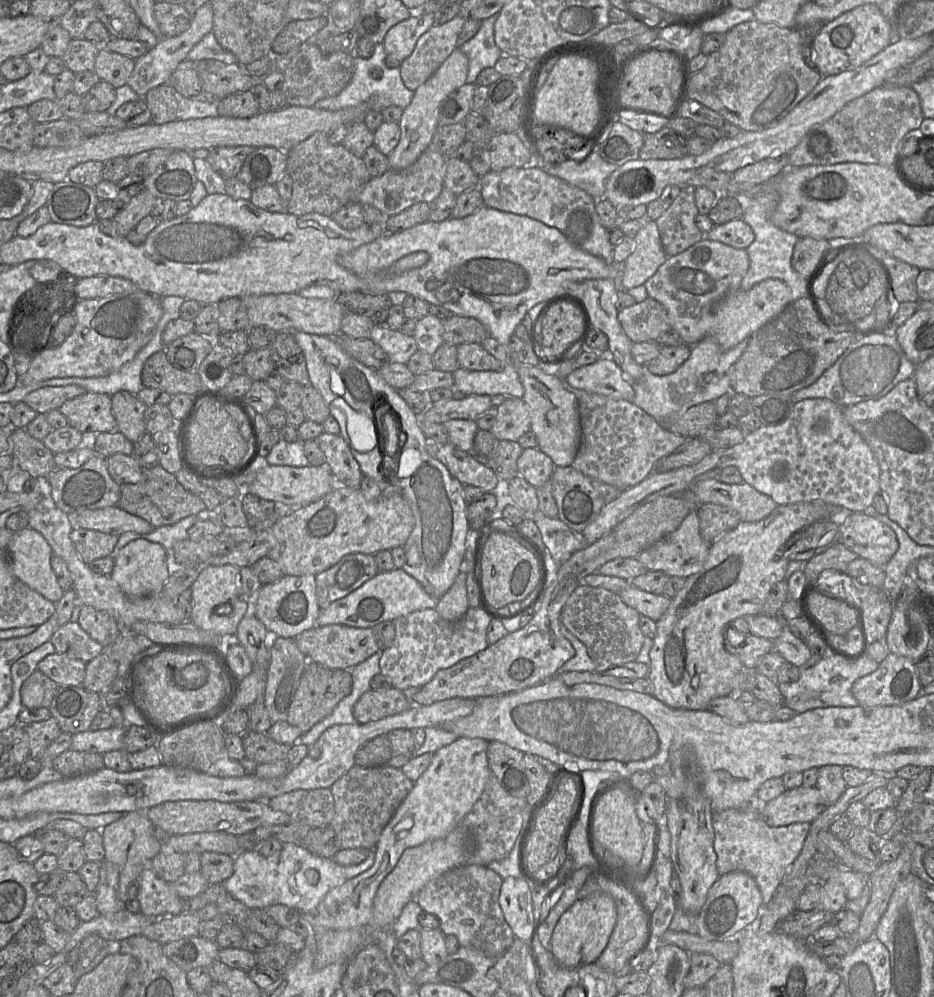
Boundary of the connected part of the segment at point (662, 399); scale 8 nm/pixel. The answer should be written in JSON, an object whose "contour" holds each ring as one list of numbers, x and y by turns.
{"contour":[[707,337,691,346,688,359,674,372,659,376,645,370,640,379,631,381,635,392,631,402,653,416,664,427,669,416,685,412,698,404,715,402,722,395,732,392,729,370,748,345,749,338,746,338,734,348,724,351,713,337]]}

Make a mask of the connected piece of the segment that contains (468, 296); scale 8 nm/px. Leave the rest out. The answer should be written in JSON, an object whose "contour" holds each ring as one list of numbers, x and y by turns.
{"contour":[[485,205,463,218,449,217,441,222,427,220,401,232,385,233,343,254,340,257,340,264,359,276,366,273,380,273,390,269,400,258,418,251,424,251,429,256,423,266,387,276,377,282,377,289,369,294,403,291,430,304,441,306,452,315,474,318,484,324,491,336,505,347,530,308,541,302,547,304,557,297,570,293,564,291,565,283,615,278,619,267,615,263,608,264,602,258,575,247,555,227,525,215,505,212]]}

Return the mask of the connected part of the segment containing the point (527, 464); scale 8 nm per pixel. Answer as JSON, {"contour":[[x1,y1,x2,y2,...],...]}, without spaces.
{"contour":[[538,448,524,449,517,461,518,475,535,488,551,480,556,467,552,459]]}

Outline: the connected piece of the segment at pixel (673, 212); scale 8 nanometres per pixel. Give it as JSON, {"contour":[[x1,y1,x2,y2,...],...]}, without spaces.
{"contour":[[692,185,681,187,679,196,656,220,668,257,685,251,705,237,695,223,695,218,699,214,695,203,696,187]]}

